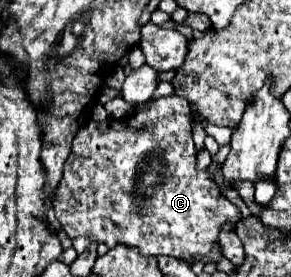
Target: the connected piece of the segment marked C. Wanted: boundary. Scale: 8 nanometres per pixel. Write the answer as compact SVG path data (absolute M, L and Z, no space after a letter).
M161 97L149 105L147 111L135 113L125 121L105 119L101 123L87 119L77 131L71 155L63 167L63 179L55 191L53 207L63 231L73 241L73 249L81 253L91 241L105 243L109 249L115 245L135 247L143 257L183 257L203 253L213 261L221 257L217 247L219 227L223 223L241 221L239 209L227 201L217 183L207 171L197 171L197 155L191 139L191 111L183 99Z

